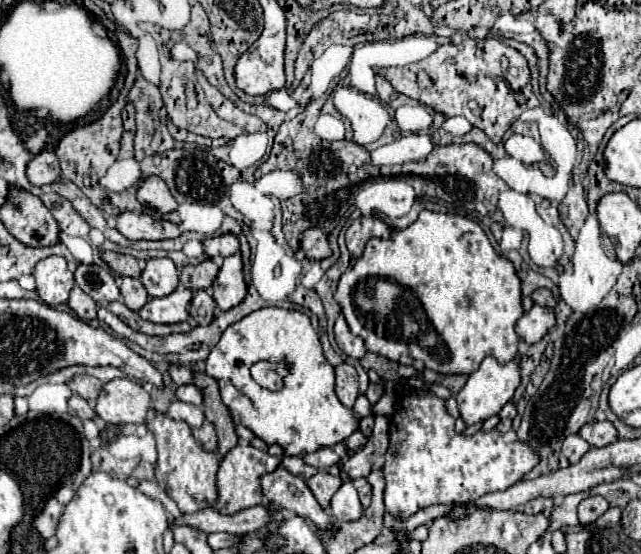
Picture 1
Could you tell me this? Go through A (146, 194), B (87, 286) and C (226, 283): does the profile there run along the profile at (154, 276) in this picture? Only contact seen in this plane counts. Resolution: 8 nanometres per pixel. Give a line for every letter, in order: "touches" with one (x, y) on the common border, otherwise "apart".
A: apart
B: apart
C: apart

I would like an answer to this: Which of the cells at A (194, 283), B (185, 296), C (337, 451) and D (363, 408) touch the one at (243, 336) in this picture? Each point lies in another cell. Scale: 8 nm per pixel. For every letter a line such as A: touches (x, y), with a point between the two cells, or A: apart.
A: apart
B: apart
C: touches (321, 448)
D: touches (353, 414)

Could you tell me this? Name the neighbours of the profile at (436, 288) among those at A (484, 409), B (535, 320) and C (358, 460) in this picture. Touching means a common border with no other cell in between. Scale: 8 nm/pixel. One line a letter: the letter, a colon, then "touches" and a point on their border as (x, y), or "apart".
A: touches (495, 358)
B: touches (515, 325)
C: apart

